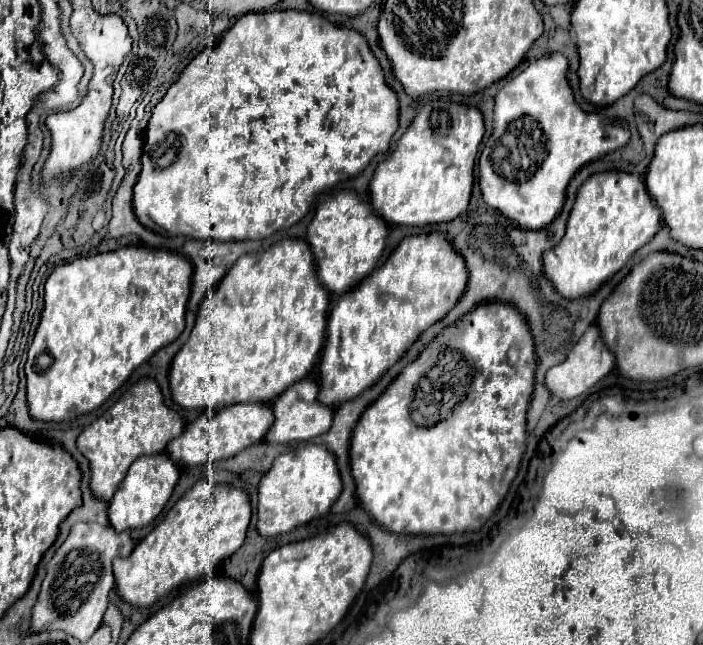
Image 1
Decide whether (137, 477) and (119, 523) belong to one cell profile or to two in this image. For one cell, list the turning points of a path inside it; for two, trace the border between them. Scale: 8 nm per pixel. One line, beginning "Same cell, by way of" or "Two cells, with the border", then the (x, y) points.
Same cell, by way of (119, 499)

